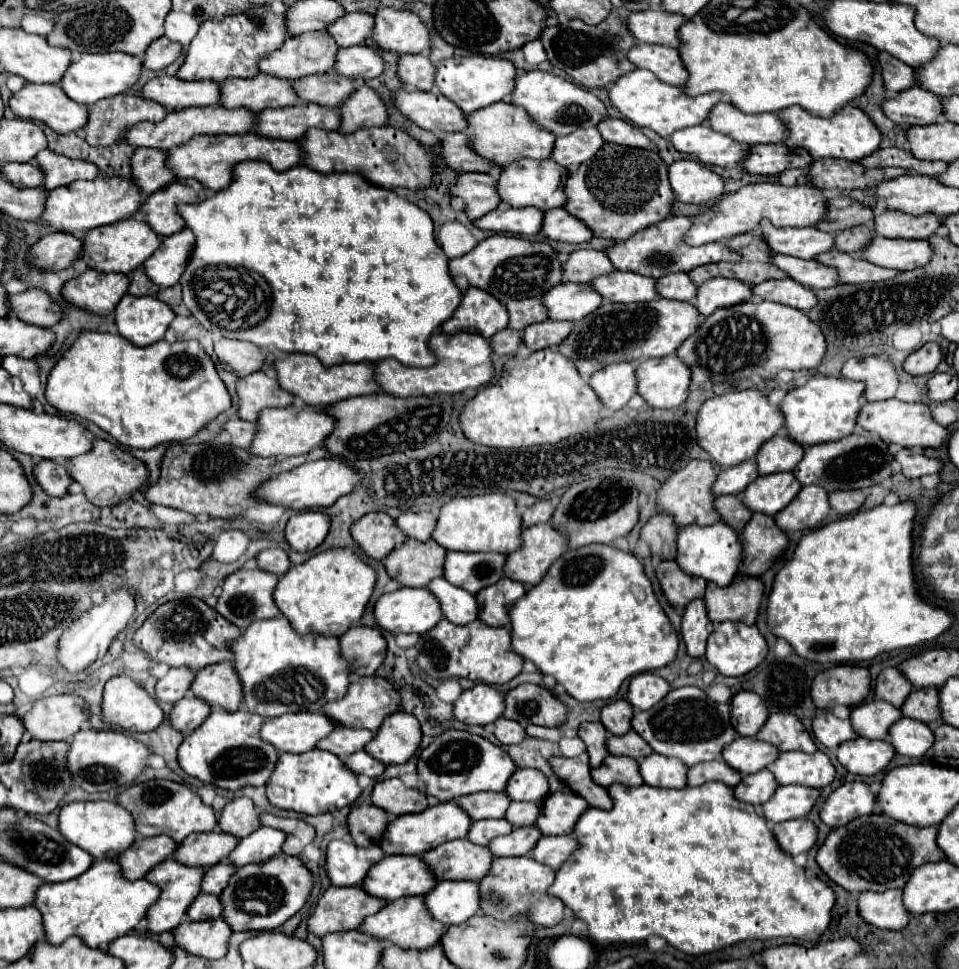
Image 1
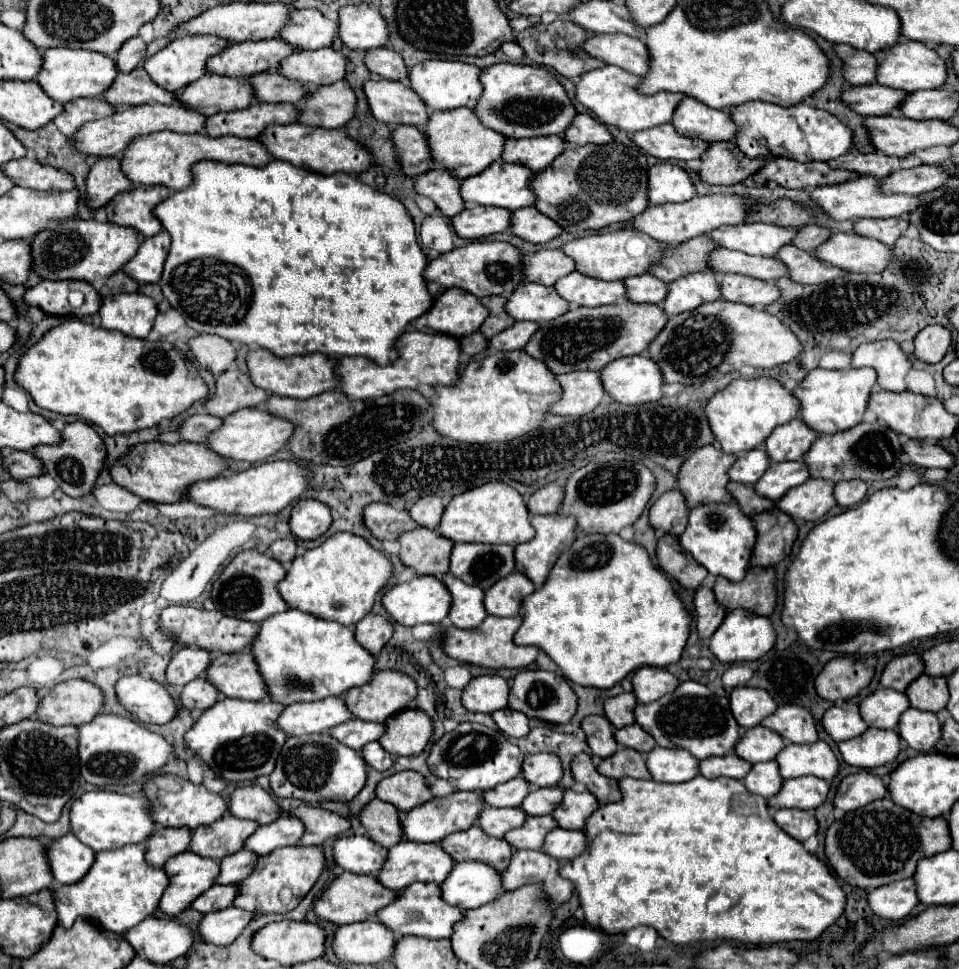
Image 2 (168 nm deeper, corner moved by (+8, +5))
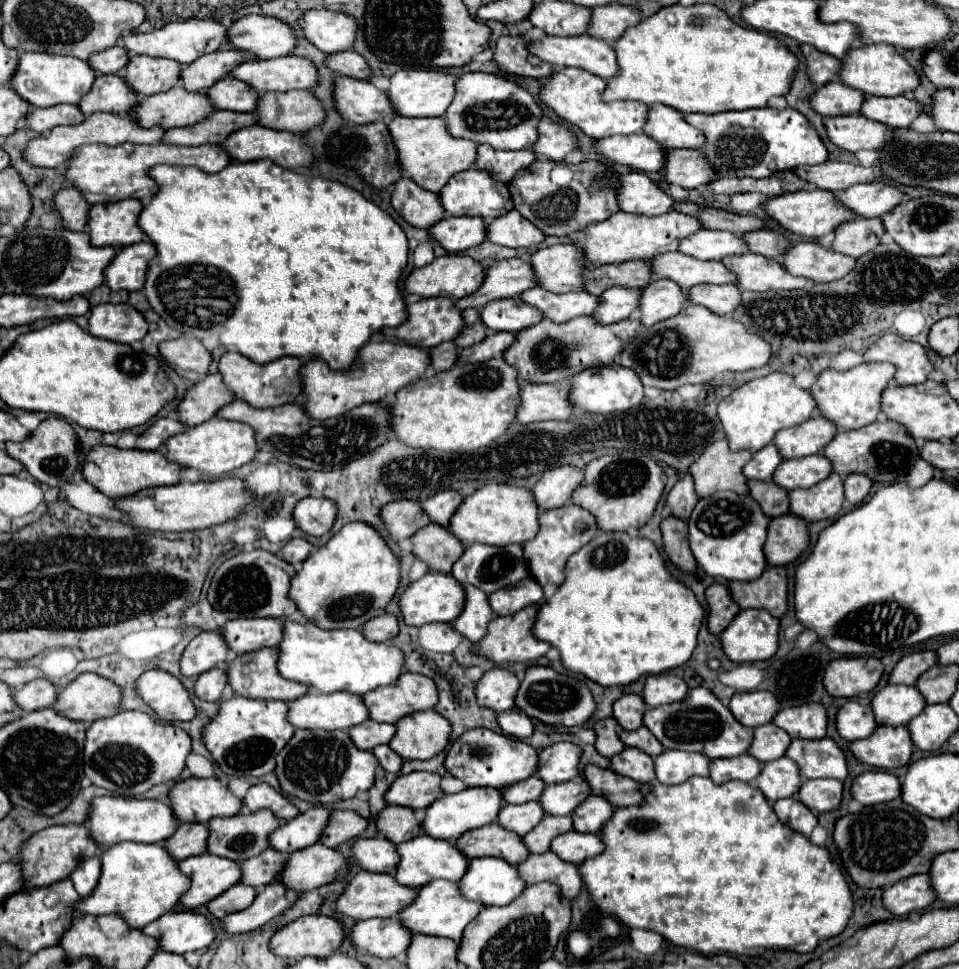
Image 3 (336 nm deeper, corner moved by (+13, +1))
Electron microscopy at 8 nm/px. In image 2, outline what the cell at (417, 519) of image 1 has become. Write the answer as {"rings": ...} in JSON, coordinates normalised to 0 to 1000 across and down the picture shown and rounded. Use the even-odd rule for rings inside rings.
{"rings":[[[443,512],[429,522],[426,530],[435,539],[435,543],[454,547],[458,543],[460,530],[462,530],[462,518],[458,512]]]}

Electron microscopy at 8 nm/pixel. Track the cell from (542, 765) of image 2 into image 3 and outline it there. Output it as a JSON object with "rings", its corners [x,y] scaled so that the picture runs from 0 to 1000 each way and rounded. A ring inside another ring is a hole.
{"rings":[[[580,766],[563,776],[561,801],[569,809],[592,807],[605,797],[607,772],[596,766]]]}

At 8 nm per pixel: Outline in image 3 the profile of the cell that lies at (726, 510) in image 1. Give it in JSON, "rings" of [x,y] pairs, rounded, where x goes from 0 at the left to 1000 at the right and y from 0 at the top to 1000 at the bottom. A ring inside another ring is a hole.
{"rings":[[[782,495],[780,502],[782,502],[782,510],[795,522],[797,530],[801,530],[803,535],[822,530],[824,514],[820,504],[813,504],[811,499],[797,497],[797,495]]]}

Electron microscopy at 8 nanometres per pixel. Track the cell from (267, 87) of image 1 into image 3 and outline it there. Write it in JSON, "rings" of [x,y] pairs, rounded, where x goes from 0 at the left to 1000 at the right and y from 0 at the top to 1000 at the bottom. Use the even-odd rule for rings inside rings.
{"rings":[[[181,89],[175,95],[167,95],[144,105],[133,118],[142,120],[150,132],[161,132],[167,128],[169,132],[184,130],[200,130],[213,120],[223,116],[223,109],[215,101],[215,97],[194,95],[190,89]]]}

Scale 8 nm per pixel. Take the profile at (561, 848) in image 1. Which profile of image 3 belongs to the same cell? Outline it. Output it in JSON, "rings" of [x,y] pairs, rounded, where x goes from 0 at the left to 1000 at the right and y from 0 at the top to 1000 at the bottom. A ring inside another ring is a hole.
{"rings":[[[607,859],[584,861],[576,867],[576,879],[580,879],[586,888],[607,892],[611,885],[617,885],[630,877],[630,869],[626,863],[609,863]]]}

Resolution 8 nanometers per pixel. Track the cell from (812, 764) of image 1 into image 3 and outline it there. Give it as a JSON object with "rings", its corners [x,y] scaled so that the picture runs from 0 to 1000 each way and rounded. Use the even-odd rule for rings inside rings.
{"rings":[[[868,762],[855,764],[826,764],[822,776],[836,797],[838,805],[845,803],[874,803],[880,805],[882,801],[868,801],[868,799],[884,799],[882,778]]]}

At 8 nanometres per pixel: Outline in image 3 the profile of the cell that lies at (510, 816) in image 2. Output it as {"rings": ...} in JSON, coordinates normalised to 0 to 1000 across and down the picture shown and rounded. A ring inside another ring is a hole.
{"rings":[[[551,828],[551,830],[528,830],[521,840],[519,840],[519,848],[530,854],[536,857],[538,861],[546,863],[551,861],[565,844],[569,842],[569,838],[563,834],[561,828]]]}

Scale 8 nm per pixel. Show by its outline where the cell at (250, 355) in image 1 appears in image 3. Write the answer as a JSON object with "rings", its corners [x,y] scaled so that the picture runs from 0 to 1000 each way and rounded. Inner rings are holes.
{"rings":[[[184,349],[165,355],[165,365],[177,376],[188,388],[206,394],[217,386],[217,378],[221,374],[219,363],[204,349]]]}

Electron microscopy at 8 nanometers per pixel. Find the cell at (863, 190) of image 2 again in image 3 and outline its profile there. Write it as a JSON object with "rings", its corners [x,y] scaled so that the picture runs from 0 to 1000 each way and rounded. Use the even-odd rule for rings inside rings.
{"rings":[[[832,196],[828,200],[815,200],[815,202],[807,202],[807,204],[801,204],[797,211],[797,219],[809,227],[813,231],[815,237],[820,239],[826,239],[826,241],[832,241],[832,244],[838,244],[838,246],[855,246],[863,239],[868,239],[874,231],[882,229],[882,227],[888,227],[893,225],[888,219],[884,219],[880,213],[876,215],[876,211],[872,208],[870,200],[868,198],[859,198],[859,196]]]}

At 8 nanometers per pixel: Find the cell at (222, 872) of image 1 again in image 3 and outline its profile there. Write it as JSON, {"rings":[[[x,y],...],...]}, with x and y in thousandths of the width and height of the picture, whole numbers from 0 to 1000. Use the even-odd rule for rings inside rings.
{"rings":[[[286,875],[275,877],[273,881],[254,888],[252,894],[252,910],[265,916],[279,914],[288,910],[288,904],[292,904],[292,896],[296,894],[296,883],[294,879],[286,879]]]}

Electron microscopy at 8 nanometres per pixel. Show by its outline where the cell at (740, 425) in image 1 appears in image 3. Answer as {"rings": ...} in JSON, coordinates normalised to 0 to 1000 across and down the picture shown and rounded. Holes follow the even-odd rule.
{"rings":[[[807,384],[797,390],[788,390],[763,405],[761,411],[753,413],[749,419],[749,429],[753,433],[755,446],[759,450],[763,464],[792,464],[801,460],[807,450],[818,444],[840,436],[851,423],[851,413],[843,402],[828,396],[828,390],[818,384]]]}

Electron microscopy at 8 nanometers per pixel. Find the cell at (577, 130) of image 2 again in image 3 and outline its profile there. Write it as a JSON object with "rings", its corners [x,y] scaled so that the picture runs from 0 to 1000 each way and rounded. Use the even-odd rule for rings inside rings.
{"rings":[[[565,122],[561,128],[561,144],[555,151],[555,155],[561,161],[586,167],[592,157],[601,155],[601,142],[588,130]]]}

